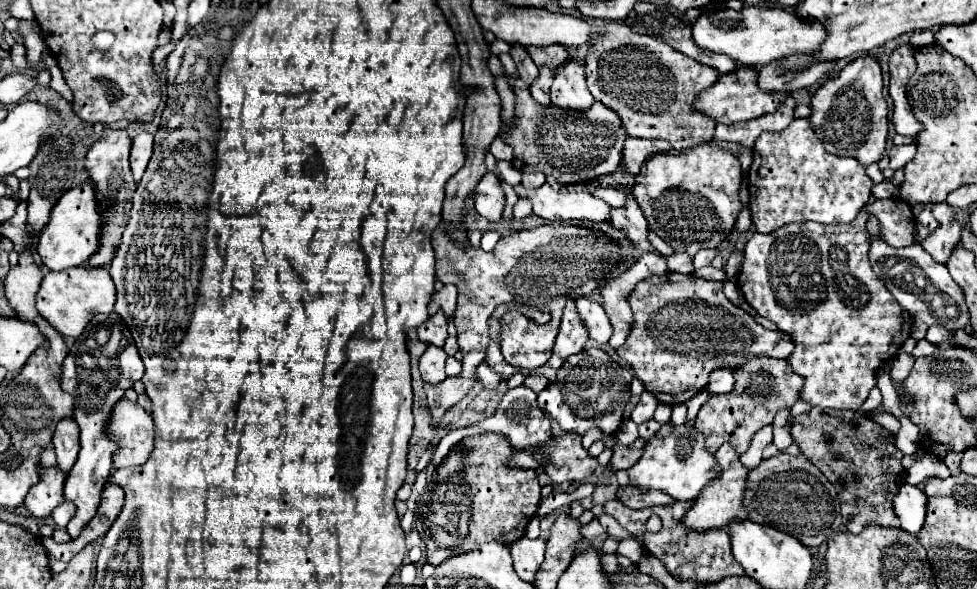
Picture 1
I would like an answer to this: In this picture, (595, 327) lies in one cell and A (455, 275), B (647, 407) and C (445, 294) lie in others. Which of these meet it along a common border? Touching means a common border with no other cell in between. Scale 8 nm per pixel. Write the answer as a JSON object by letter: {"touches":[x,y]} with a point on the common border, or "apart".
{"A":{"touches":[583,296]},"B":"apart","C":"apart"}

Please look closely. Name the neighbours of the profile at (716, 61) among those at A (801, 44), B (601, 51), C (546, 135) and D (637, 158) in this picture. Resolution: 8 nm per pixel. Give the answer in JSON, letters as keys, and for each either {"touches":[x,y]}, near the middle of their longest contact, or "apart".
{"A":{"touches":[710,50]},"B":{"touches":[672,47]},"C":"apart","D":"apart"}

